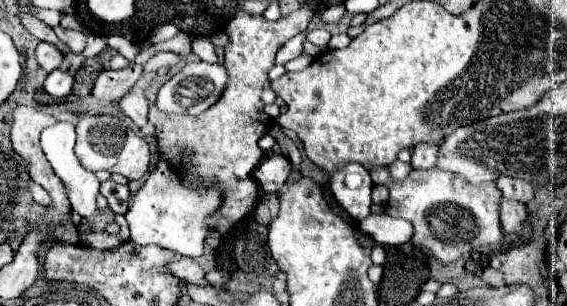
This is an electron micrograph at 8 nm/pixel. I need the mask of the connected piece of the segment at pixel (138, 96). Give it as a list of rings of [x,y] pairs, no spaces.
[[[133,87],[117,105],[123,115],[127,115],[137,127],[143,127],[147,123],[147,99],[141,91],[141,87]]]

